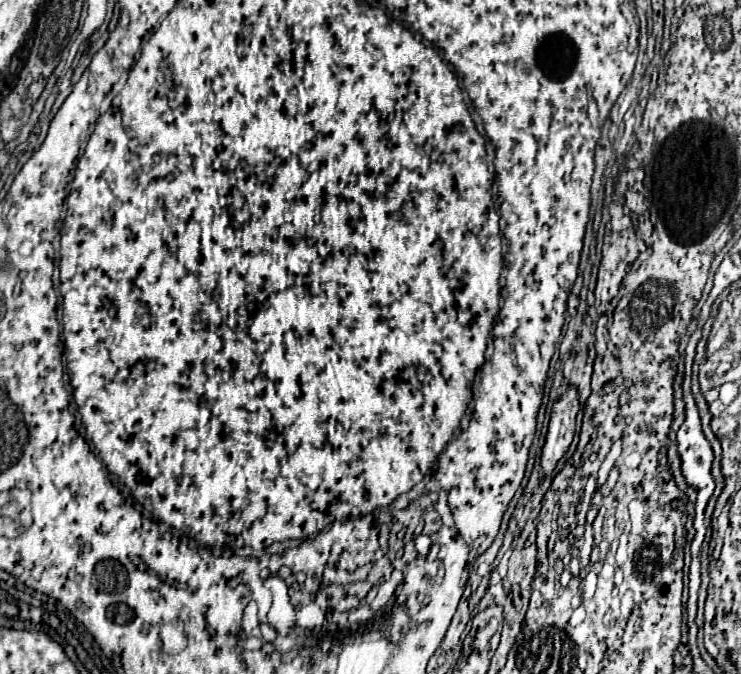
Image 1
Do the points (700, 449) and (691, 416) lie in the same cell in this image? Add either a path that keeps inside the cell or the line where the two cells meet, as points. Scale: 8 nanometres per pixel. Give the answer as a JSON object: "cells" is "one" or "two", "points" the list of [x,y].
{"cells":"one","points":[[696,434]]}

